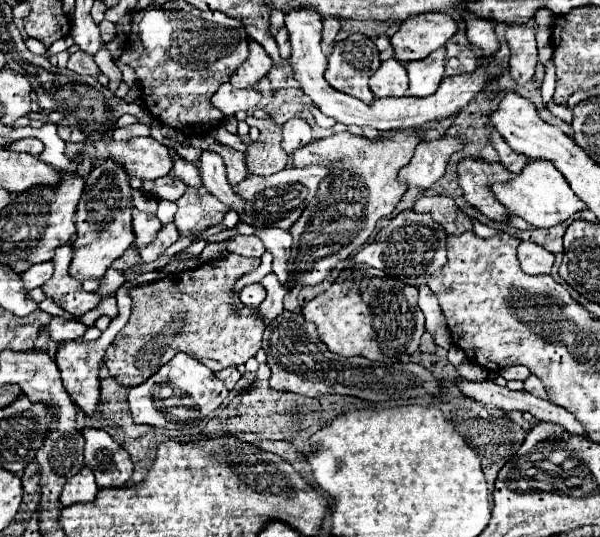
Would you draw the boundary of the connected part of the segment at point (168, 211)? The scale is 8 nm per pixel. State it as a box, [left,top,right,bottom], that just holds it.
[157,201,175,223]

